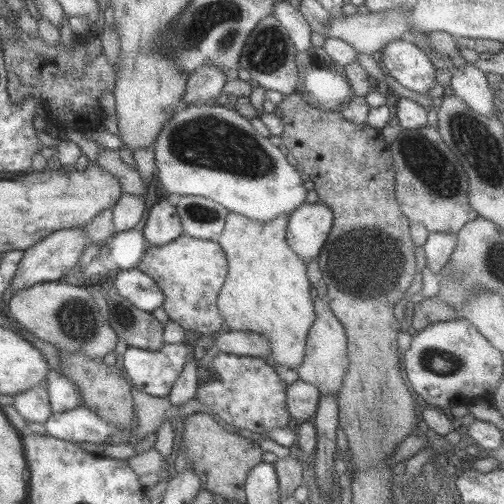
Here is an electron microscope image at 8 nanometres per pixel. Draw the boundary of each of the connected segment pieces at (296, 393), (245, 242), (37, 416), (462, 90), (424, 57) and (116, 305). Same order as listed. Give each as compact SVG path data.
M298 379L287 386L287 409L296 420L312 419L317 411L321 393L314 384Z
M229 211L218 242L226 254L229 271L219 291L217 304L224 316L226 330L254 331L266 336L271 342L271 356L278 364L297 370L304 360L307 336L316 320L314 300L310 295L311 284L306 275L306 263L287 244L289 216L278 215L269 221L257 221Z
M34 385L34 388L16 394L13 407L28 424L41 428L53 413L51 411L47 385Z
M466 63L459 66L453 72L448 91L459 96L474 112L496 117L494 114L494 98L496 95L488 85L488 75L483 66L479 64Z
M396 37L377 55L380 66L402 86L424 94L436 86L436 70L428 55L412 40Z
M119 293L107 301L110 308L110 326L117 336L126 340L128 347L157 351L163 347L164 324L151 312L136 308Z

